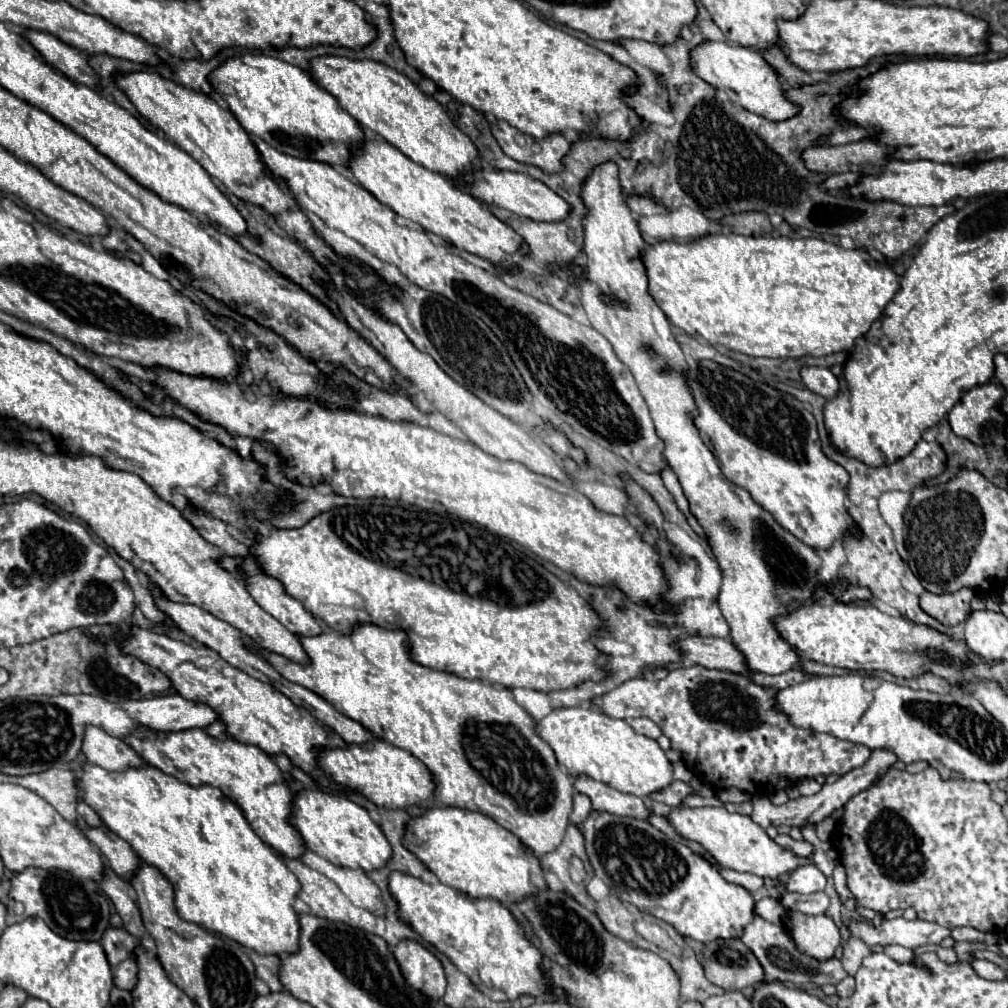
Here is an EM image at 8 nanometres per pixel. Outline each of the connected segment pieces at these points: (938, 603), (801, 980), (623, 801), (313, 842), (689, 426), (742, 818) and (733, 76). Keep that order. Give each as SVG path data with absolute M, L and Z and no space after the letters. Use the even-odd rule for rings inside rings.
M962 587L956 593L930 593L924 591L920 597L920 607L932 615L934 619L938 619L944 625L956 625L960 621L966 619L966 615L970 613L970 599L974 597L974 589L970 587Z
M754 917L754 921L744 929L742 937L740 937L750 949L752 953L758 957L760 965L764 967L766 979L778 979L782 983L794 983L794 985L804 985L804 983L814 983L814 985L826 985L832 983L836 985L838 981L842 981L848 973L842 969L842 963L832 957L826 961L818 961L814 957L808 957L806 953L798 951L798 947L794 945L794 939L790 937L790 933L782 927L782 925L774 925L764 921L762 917Z
M578 777L576 791L586 793L596 811L608 811L614 815L626 815L626 817L644 819L644 821L652 815L652 811L644 805L644 801L640 797L620 793L620 791L616 791L604 783L598 783L590 777Z
M304 789L294 795L290 823L300 831L306 847L326 861L362 871L382 869L392 859L392 847L382 829L370 819L368 811L344 795Z
M604 161L602 165L596 165L582 183L582 203L586 205L588 213L584 217L584 251L588 255L588 271L586 271L586 283L582 283L582 305L590 319L590 325L602 333L614 347L618 359L630 369L634 375L638 389L650 409L652 421L656 425L658 437L664 441L664 459L678 475L678 481L684 489L684 495L690 503L690 513L698 519L700 527L706 533L706 543L710 545L714 559L720 565L722 571L722 587L718 593L718 605L722 609L722 615L726 617L730 625L730 637L734 645L746 655L746 663L750 669L766 675L780 675L794 667L798 661L798 655L782 637L778 637L778 629L774 629L774 617L784 617L786 613L792 613L798 609L798 605L812 605L814 593L820 589L820 567L822 559L820 555L798 541L790 531L782 529L778 521L774 521L772 513L766 513L752 497L746 493L746 489L734 485L722 475L722 469L714 457L714 453L704 445L696 425L694 417L698 417L698 407L694 403L694 395L690 393L688 385L688 363L684 359L684 353L680 345L676 343L670 323L662 309L654 303L654 299L648 295L648 277L644 271L644 265L640 261L640 251L646 247L640 229L636 221L632 221L630 207L626 203L626 197L622 193L620 181L618 181L618 165L614 161ZM600 293L614 295L616 299L622 299L628 303L628 307L614 307L600 301Z
M676 807L666 819L674 825L674 829L682 837L698 841L722 867L734 871L746 871L758 877L776 879L794 871L800 865L812 863L812 857L800 857L796 853L790 853L790 849L782 849L782 845L770 839L766 831L760 825L756 825L748 815L728 813L724 807L700 807L700 809Z
M704 41L690 51L690 65L700 79L716 89L724 89L732 103L742 105L752 113L764 115L772 121L784 121L798 113L798 107L784 99L776 71L762 59L756 49L732 45L728 41Z

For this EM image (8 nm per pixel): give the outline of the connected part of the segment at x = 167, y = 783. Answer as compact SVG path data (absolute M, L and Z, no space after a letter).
M88 763L82 771L82 777L80 777L80 785L84 787L84 801L96 809L96 813L102 817L104 825L108 825L110 831L114 831L118 837L126 839L132 849L140 855L142 861L158 867L164 877L172 883L174 887L174 893L176 893L176 909L178 909L178 915L184 919L184 921L190 921L190 923L198 923L200 927L206 927L208 931L214 931L214 933L220 933L220 935L226 935L234 941L238 941L240 945L248 947L248 949L254 949L256 953L260 955L290 955L290 953L296 953L298 951L298 937L300 937L300 923L298 923L298 913L294 911L294 901L300 893L300 883L296 879L296 875L286 867L284 859L280 855L276 855L276 851L266 845L250 827L250 823L246 821L244 813L218 789L218 787L212 787L212 785L200 785L200 787L192 787L192 785L186 785L182 781L178 781L176 777L172 775L166 775L162 773L160 769L156 767L144 767L144 769L128 769L128 771L122 771L122 773L110 773L98 765L92 765Z

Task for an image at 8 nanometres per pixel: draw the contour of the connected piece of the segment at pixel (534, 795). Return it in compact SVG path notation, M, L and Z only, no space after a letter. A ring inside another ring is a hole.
M354 623L348 633L324 631L314 637L300 637L300 643L310 659L308 665L300 665L278 653L266 653L264 657L284 679L304 685L342 715L362 723L376 737L416 755L434 773L438 803L488 815L512 831L536 857L554 851L562 843L566 827L570 825L574 787L568 773L558 765L550 745L534 733L534 719L514 701L510 689L494 687L482 679L462 679L454 673L416 663L402 629L388 631L372 623ZM540 785L546 789L542 797Z

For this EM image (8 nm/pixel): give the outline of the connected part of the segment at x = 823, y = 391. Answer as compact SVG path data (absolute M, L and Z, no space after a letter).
M802 367L800 377L802 377L802 385L806 389L810 389L816 395L822 395L826 399L832 399L838 391L838 379L826 367Z

